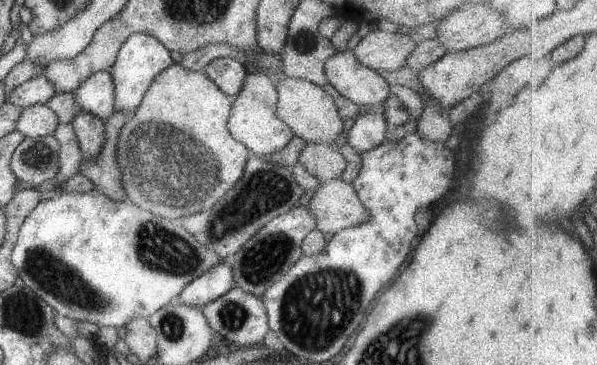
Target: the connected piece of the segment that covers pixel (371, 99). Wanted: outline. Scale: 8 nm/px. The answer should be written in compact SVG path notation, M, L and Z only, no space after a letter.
M338 50L325 61L323 70L327 83L361 110L384 101L390 93L384 78L360 64L352 50Z

